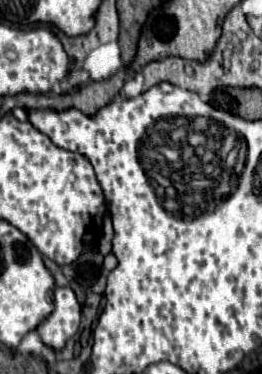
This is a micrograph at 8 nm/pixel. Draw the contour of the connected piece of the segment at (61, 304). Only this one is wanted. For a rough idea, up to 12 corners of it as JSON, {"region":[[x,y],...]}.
{"region":[[72,288],[54,290],[54,312],[38,326],[44,344],[62,350],[80,324]]}

